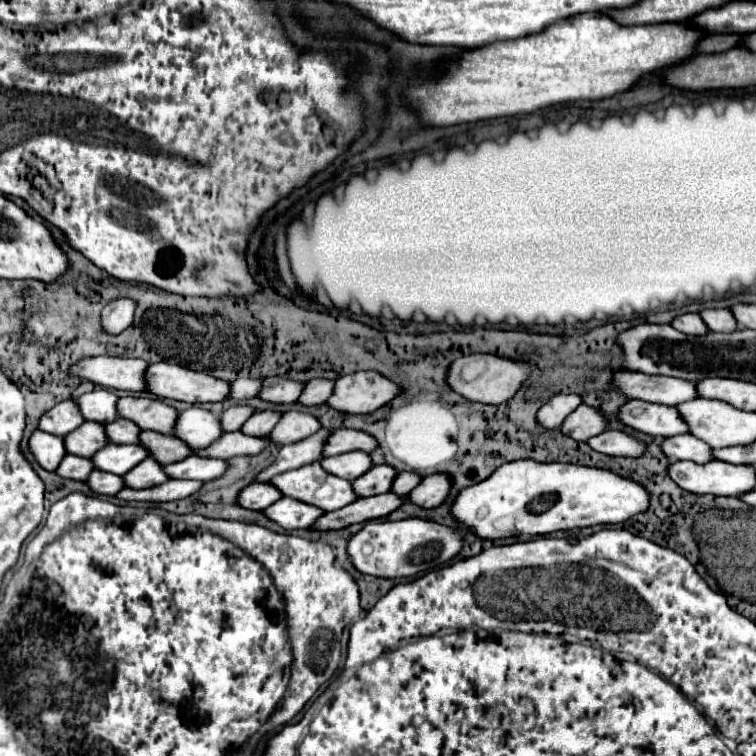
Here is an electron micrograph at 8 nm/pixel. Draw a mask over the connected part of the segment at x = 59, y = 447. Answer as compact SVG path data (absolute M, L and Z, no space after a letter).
M40 430L32 432L32 436L28 440L28 448L44 470L54 470L54 466L58 466L58 462L66 454L62 438L54 436L54 434L42 434Z

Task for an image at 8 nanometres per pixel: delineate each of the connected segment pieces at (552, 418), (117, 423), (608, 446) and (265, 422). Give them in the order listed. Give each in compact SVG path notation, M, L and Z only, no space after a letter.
M576 394L554 396L542 406L542 410L538 410L538 422L542 422L544 428L558 428L562 424L564 414L576 410L580 404L582 400L576 398Z
M118 418L110 424L106 424L104 432L106 432L106 436L110 436L112 444L132 444L132 442L138 442L140 428L130 420Z
M606 430L598 436L592 436L586 440L588 446L596 452L610 454L610 456L638 456L642 454L642 442L638 442L634 436L618 430Z
M258 412L258 414L252 414L250 418L248 418L248 422L244 422L242 424L242 428L240 428L240 432L242 434L246 434L246 436L268 436L270 434L270 430L274 428L274 424L278 422L278 418L280 418L280 414L278 412Z

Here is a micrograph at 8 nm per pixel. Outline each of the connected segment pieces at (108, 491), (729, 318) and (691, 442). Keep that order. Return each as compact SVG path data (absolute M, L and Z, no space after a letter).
M92 470L86 478L86 484L94 494L100 496L114 496L118 494L118 490L122 490L122 478L116 474L106 474L102 470Z
M702 310L700 318L704 320L710 332L738 330L738 324L734 322L734 316L728 310Z
M680 434L680 436L668 436L662 440L660 450L666 452L670 460L692 460L692 462L708 462L712 458L712 450L706 448L698 438L692 434Z

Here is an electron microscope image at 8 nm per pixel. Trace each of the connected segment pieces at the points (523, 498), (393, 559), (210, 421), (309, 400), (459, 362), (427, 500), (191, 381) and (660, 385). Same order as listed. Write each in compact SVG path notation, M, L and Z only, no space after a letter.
M516 460L502 464L480 484L462 488L454 498L452 518L482 540L544 536L556 530L572 530L596 524L620 524L646 510L646 488L610 470L574 464L540 464Z
M406 518L400 522L368 522L348 542L348 556L358 572L378 578L408 578L418 572L430 572L436 566L454 558L462 548L462 532L448 526Z
M192 406L178 414L172 436L186 442L192 450L208 446L214 438L222 436L222 428L218 426L218 416L198 406Z
M314 380L308 382L298 398L298 402L302 406L316 406L316 404L324 404L326 398L330 396L330 386L334 386L332 380Z
M470 354L456 358L446 370L448 386L472 402L482 404L502 404L514 396L514 390L530 376L530 364L512 362L508 358L492 356L492 354Z
M432 474L420 480L420 484L408 494L410 502L420 508L436 508L446 500L450 492L450 478L446 474Z
M150 364L144 372L146 390L158 398L170 398L180 402L222 402L226 400L228 382L210 378L208 374L198 374L174 364Z
M630 370L614 372L612 388L616 388L626 400L644 400L664 406L676 406L678 402L698 398L694 384L686 380L672 376L648 376Z

